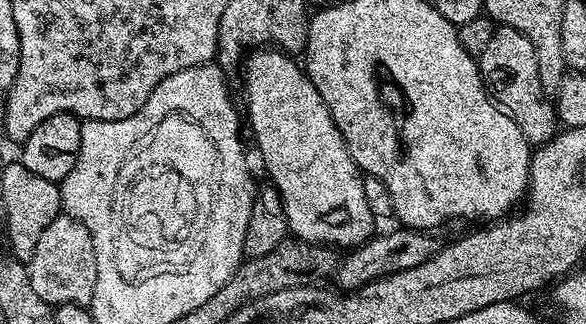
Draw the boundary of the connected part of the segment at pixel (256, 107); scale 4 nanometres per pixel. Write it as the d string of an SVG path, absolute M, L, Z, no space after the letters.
M255 48L245 55L244 69L241 71L242 82L246 85L246 110L244 106L244 114L248 119L248 130L254 133L254 142L258 145L258 150L262 153L262 166L266 169L269 181L280 192L280 196L284 200L284 212L286 219L290 225L289 233L295 239L300 241L311 242L316 245L332 246L335 248L357 248L368 239L375 237L376 220L372 216L372 212L368 212L368 203L364 197L364 184L362 183L363 175L358 169L358 165L354 162L354 157L348 152L344 136L340 132L340 128L336 128L336 124L332 120L332 112L328 112L328 104L324 104L324 100L320 96L320 92L316 92L316 84L312 84L312 80L306 75L305 69L301 65L298 66L293 57L289 54L283 54L277 48Z

